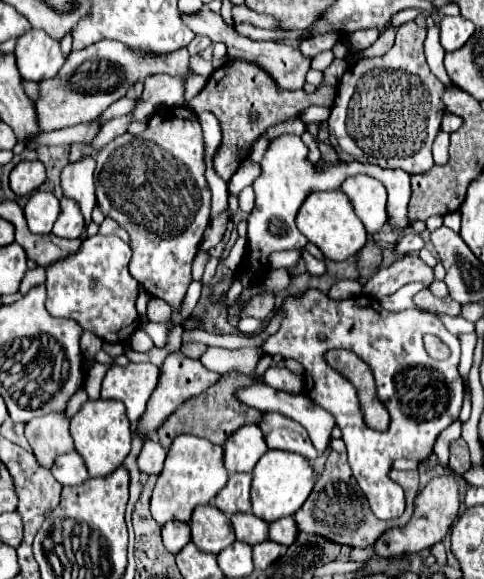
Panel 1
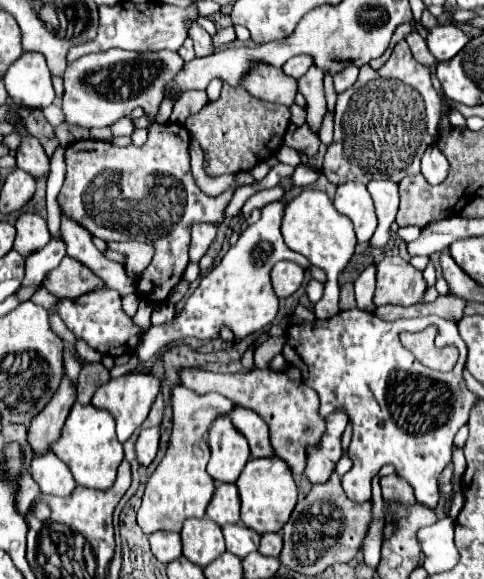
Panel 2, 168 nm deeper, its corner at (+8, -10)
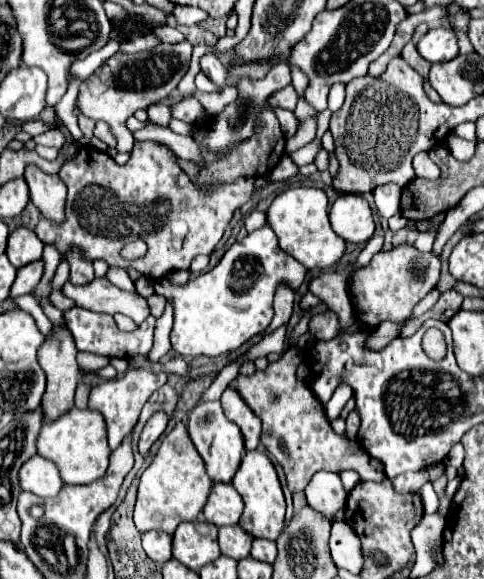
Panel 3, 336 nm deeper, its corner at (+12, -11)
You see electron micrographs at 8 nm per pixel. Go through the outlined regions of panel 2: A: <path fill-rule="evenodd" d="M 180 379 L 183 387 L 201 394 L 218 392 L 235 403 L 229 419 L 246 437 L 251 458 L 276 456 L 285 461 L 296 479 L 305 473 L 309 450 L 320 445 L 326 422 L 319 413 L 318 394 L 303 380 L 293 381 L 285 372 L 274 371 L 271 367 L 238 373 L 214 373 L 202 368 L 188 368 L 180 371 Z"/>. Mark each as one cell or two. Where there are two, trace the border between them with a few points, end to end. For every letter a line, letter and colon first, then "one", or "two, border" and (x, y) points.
A: two, border (235, 404), (239, 403), (252, 408), (260, 415), (268, 427), (269, 443), (275, 455)

